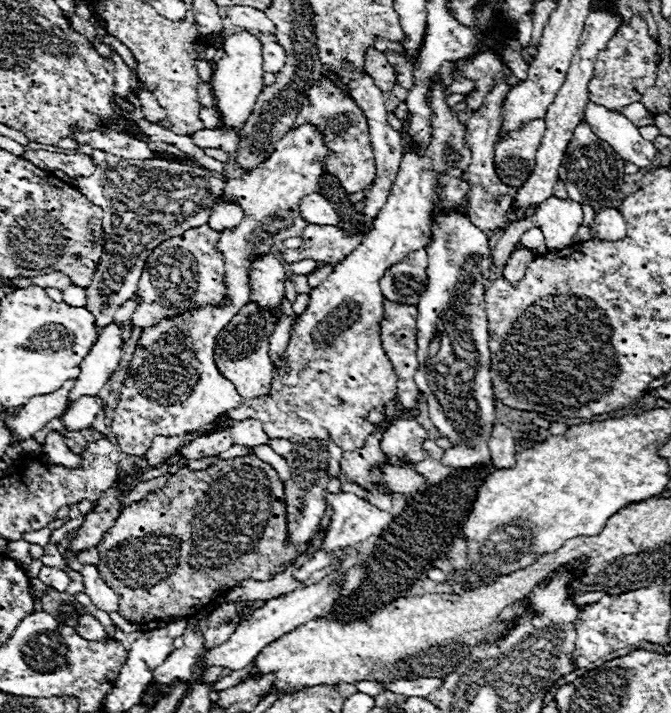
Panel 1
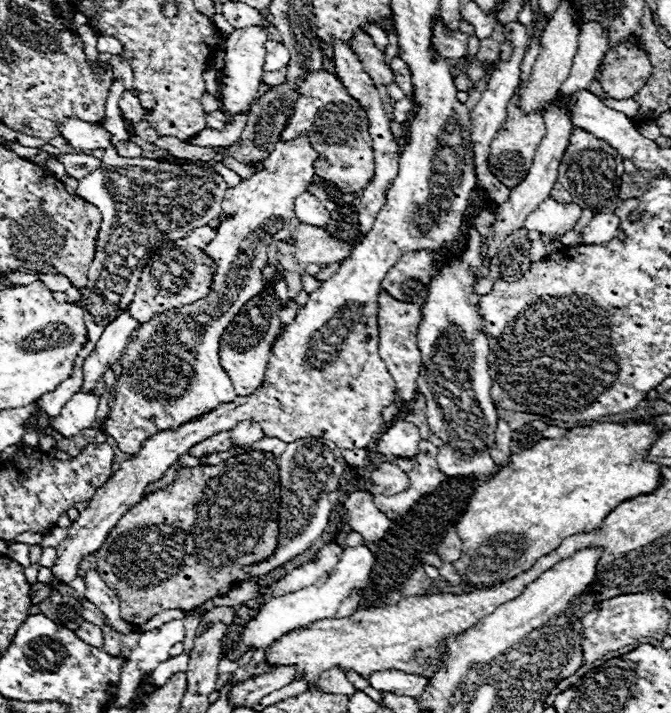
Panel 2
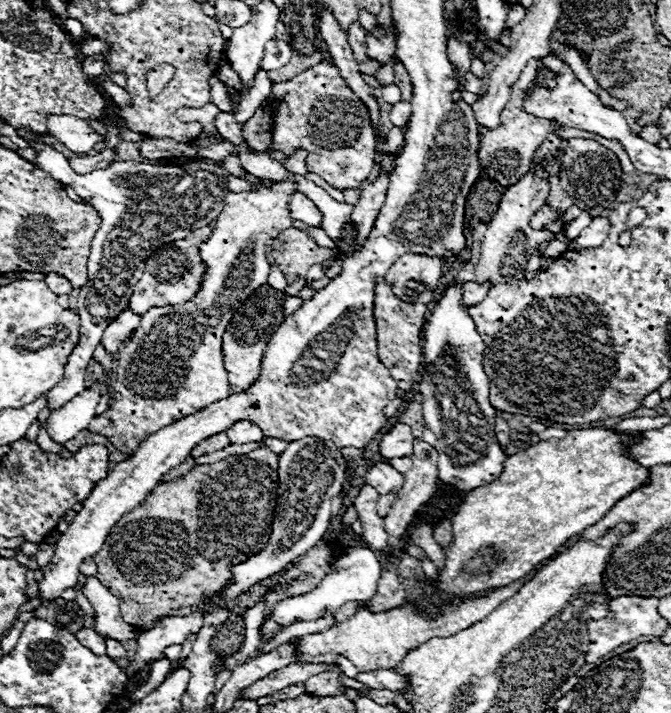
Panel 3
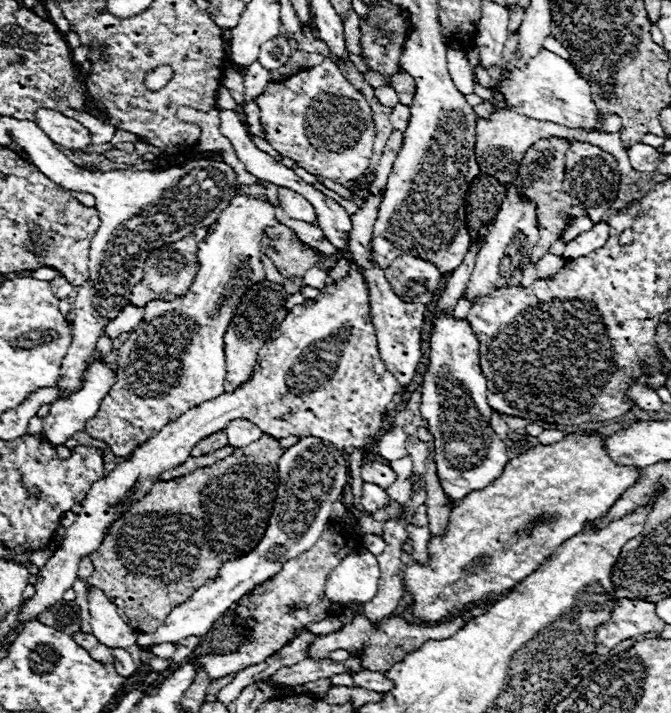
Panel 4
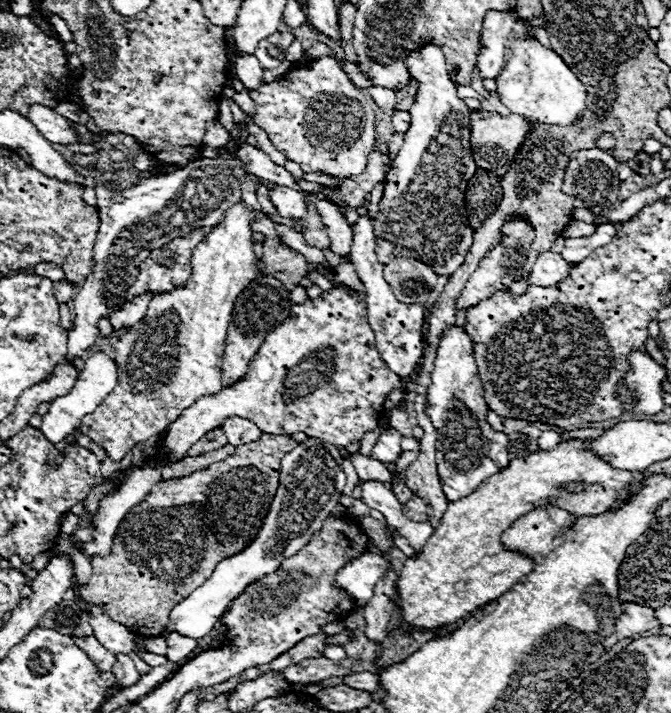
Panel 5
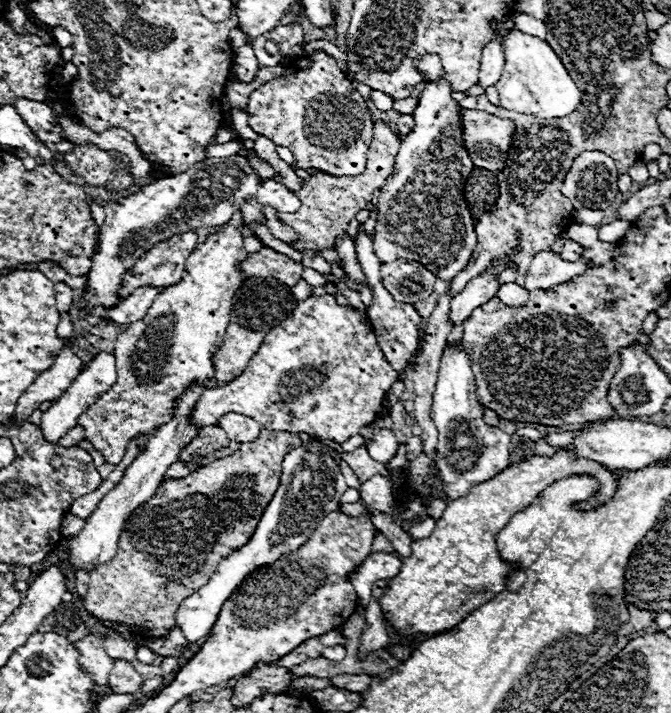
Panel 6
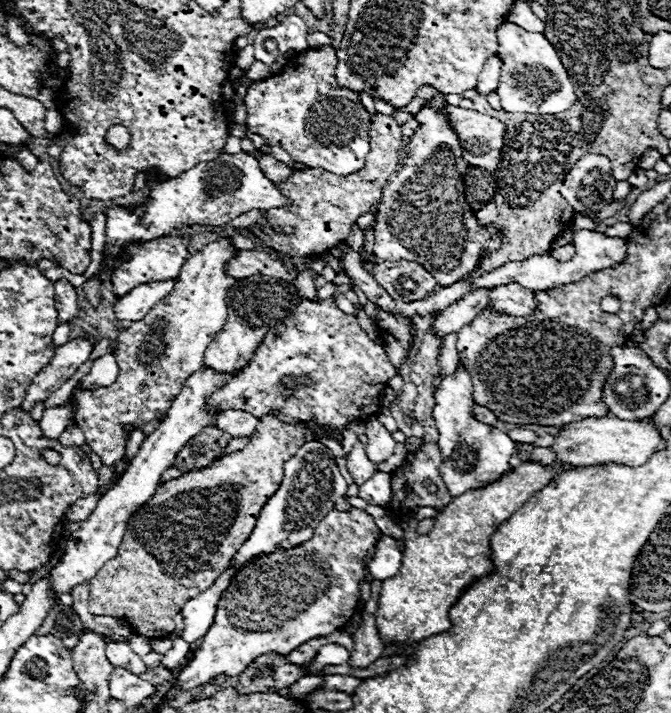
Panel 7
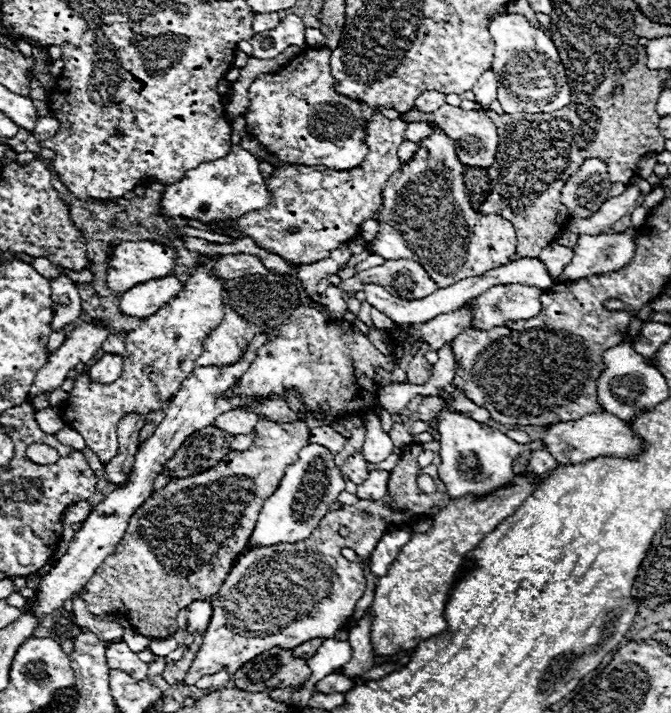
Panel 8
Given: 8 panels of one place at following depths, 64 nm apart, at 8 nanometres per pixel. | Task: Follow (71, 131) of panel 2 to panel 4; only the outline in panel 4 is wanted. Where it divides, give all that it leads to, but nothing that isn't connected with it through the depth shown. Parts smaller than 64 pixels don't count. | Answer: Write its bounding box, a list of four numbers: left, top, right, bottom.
[36,108,90,150]

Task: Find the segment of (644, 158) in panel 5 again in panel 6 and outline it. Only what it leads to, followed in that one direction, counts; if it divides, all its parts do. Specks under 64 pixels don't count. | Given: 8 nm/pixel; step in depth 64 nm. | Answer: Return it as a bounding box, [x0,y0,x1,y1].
[628,160,648,184]

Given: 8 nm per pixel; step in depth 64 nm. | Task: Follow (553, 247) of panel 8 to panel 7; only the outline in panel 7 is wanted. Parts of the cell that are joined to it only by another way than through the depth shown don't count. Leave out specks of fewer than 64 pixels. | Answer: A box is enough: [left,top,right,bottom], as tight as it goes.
[550,244,574,262]

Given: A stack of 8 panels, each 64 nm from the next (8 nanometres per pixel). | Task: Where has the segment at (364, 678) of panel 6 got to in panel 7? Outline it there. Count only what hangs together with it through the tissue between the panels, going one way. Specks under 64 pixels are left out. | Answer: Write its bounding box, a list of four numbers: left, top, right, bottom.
[322,674,362,692]

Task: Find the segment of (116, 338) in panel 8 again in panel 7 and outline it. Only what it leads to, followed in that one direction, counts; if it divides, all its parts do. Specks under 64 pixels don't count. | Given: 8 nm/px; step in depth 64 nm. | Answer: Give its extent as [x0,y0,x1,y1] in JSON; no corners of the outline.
[90,338,116,360]

